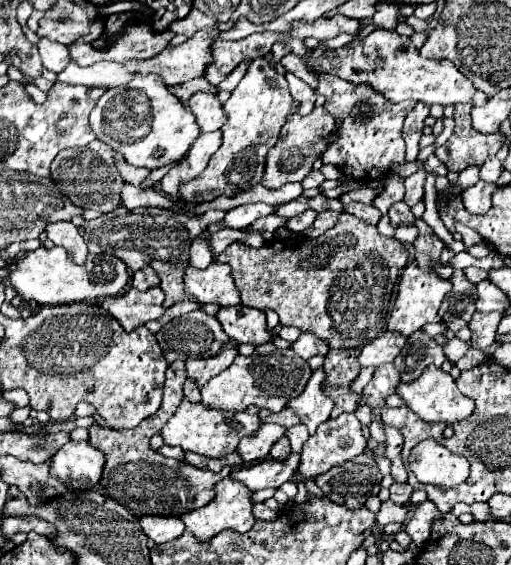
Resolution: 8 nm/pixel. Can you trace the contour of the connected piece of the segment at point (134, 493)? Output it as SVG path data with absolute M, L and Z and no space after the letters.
M171 363L165 371L165 387L163 387L163 403L151 419L145 419L139 427L117 431L103 427L101 423L93 423L89 427L89 443L105 453L103 477L99 481L101 489L127 509L139 511L141 515L183 515L207 505L213 497L213 485L219 479L225 479L231 473L231 467L223 467L219 473L209 469L191 467L185 461L163 457L161 453L149 447L149 439L163 429L169 417L175 413L175 407L183 401L183 363Z

